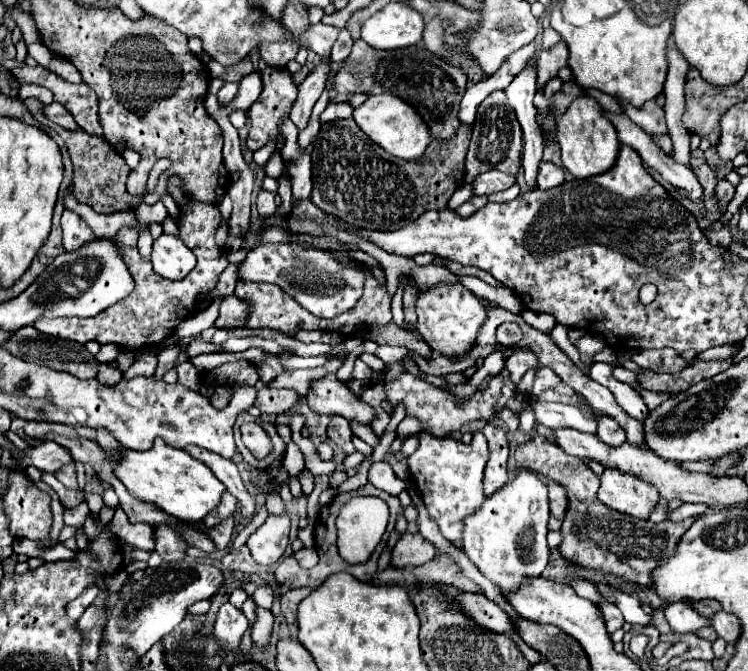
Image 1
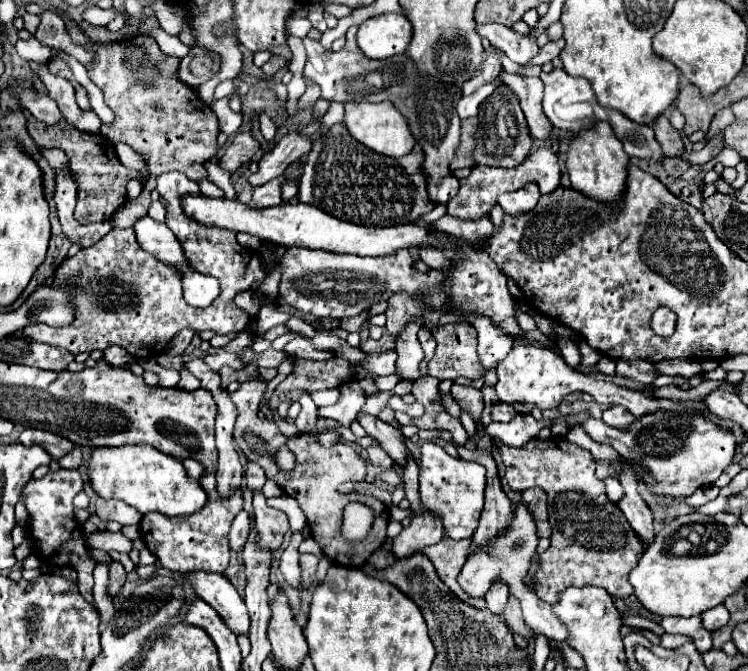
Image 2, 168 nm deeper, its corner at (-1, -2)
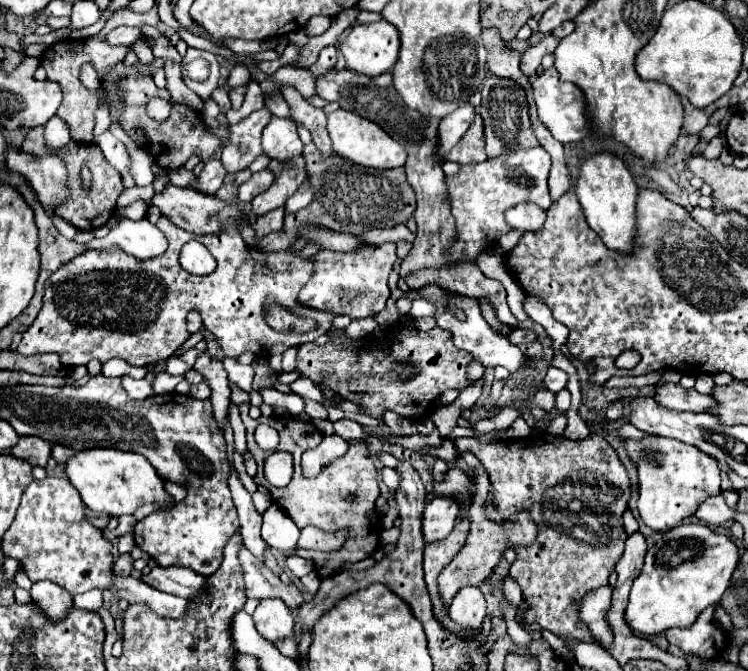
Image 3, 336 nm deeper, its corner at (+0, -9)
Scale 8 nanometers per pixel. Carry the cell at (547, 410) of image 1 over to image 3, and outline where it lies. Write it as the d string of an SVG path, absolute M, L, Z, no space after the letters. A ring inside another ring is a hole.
M646 436L644 440L626 440L624 446L638 468L638 512L644 524L654 532L672 530L674 526L692 518L706 498L720 494L720 468L716 460L706 458L706 454L694 446L656 436Z

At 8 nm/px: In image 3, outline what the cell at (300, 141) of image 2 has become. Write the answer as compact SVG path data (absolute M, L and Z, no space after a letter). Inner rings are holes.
M266 168L260 170L258 174L252 174L252 178L238 188L238 200L240 202L250 202L254 196L268 190L272 186L272 182L274 182L274 174Z

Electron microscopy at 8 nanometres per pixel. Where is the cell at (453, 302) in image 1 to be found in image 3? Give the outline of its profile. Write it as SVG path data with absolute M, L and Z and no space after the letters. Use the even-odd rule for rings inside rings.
M386 242L380 246L360 246L354 252L332 252L320 250L314 256L314 276L306 284L298 300L312 308L336 310L336 314L348 314L352 318L376 316L384 310L384 300L388 300L388 274L396 262L396 246Z

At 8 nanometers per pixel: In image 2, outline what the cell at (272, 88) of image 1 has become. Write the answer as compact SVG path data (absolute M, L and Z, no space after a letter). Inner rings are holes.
M247 131L247 133L237 133L233 143L225 149L221 157L221 167L229 173L235 173L243 163L249 163L253 155L259 151L259 141Z

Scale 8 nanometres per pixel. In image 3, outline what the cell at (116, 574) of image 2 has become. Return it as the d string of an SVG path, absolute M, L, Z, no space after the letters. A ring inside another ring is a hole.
M120 554L118 558L116 558L116 562L114 562L114 570L116 570L116 574L120 574L120 576L130 576L130 572L132 572L132 556L130 554Z

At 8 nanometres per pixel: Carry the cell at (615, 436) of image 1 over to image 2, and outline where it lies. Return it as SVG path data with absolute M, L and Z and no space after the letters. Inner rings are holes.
M613 405L613 407L609 407L607 411L603 411L603 421L609 425L609 427L615 427L615 429L625 429L625 427L629 427L633 421L635 421L635 417L625 409L625 407L621 407L621 405Z

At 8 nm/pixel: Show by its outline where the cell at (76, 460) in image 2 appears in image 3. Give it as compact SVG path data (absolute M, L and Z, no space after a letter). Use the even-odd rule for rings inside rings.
M54 444L54 448L52 448L52 458L54 458L58 464L64 464L66 458L72 456L72 454L74 454L74 450L68 448L68 446L62 446L62 444Z

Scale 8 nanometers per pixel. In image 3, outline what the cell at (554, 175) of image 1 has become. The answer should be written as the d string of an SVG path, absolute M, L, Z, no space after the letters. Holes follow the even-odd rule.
M540 146L528 150L510 150L496 158L478 164L464 164L454 176L446 176L446 194L452 216L456 220L456 238L448 250L448 262L476 260L482 250L488 250L502 234L512 228L504 220L504 212L516 204L532 202L548 210L552 200L548 194L548 152Z

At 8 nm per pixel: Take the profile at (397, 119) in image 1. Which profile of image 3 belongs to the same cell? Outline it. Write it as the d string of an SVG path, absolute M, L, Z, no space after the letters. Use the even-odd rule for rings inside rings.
M336 110L328 114L328 126L326 126L330 140L332 140L332 154L338 154L362 168L374 168L374 170L390 170L400 168L406 162L406 150L400 146L394 138L390 138L380 126L374 122L346 110Z

